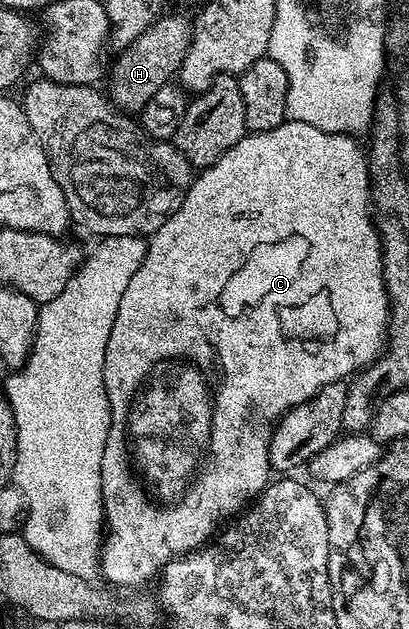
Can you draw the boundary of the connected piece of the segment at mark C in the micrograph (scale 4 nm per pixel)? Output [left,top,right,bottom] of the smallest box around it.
[101,119,391,585]

